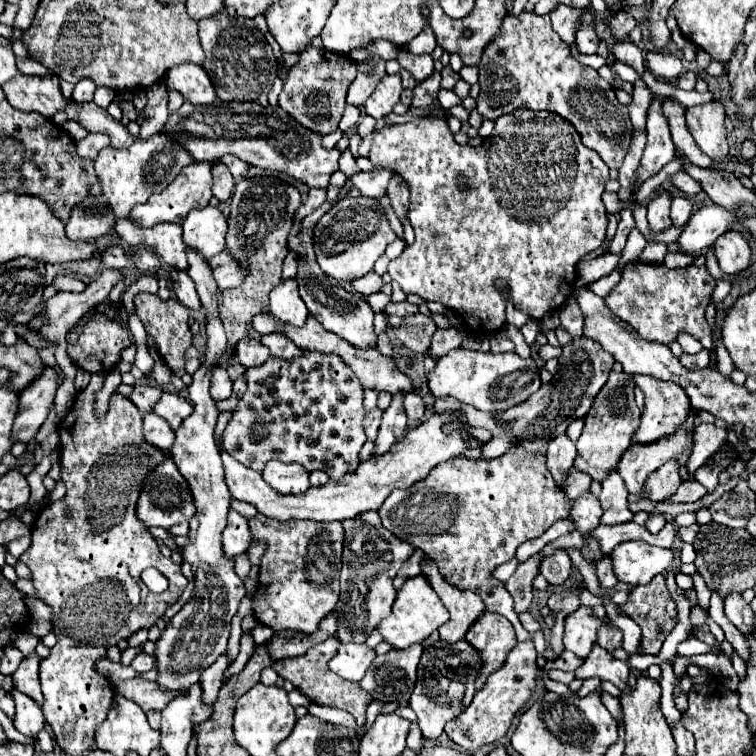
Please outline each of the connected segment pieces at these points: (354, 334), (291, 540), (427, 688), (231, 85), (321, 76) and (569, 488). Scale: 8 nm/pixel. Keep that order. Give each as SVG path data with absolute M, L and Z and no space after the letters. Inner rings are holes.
M293 229L293 233L289 235L289 247L295 249L301 259L299 259L299 273L297 273L297 281L299 281L299 293L301 293L301 299L305 301L309 313L313 317L317 317L317 321L327 329L327 331L333 331L335 335L339 335L341 339L349 341L353 347L357 349L375 349L377 345L377 335L373 331L373 311L369 307L367 301L363 301L361 295L357 293L349 293L345 287L333 283L333 279L327 277L327 273L323 273L319 267L317 267L317 261L315 261L315 253L313 253L313 231L299 231L299 229Z
M257 513L249 517L249 529L253 543L263 541L267 545L261 565L259 565L259 589L253 595L253 611L257 621L269 625L275 631L293 629L293 631L315 631L319 621L335 609L339 599L339 571L341 571L341 551L343 551L343 527L339 521L317 523L317 521L273 521Z
M439 639L433 647L427 647L423 651L417 685L411 693L409 705L417 713L417 723L425 739L437 739L443 733L445 723L455 719L471 703L475 695L475 681L479 675L481 675L481 653L475 647L471 647L467 639L461 639L457 643L443 643ZM447 679L465 681L465 685L441 685L441 681Z
M223 9L221 13L199 21L199 37L205 51L203 67L221 101L257 101L261 93L267 93L273 87L273 81L279 75L277 59L253 19L229 17Z
M335 55L337 59L317 59L317 67L293 67L285 79L279 95L279 107L293 115L297 123L315 133L333 133L343 117L347 87L357 75L357 63L349 57Z
M571 469L569 475L567 475L567 479L563 479L563 485L565 485L565 493L567 493L569 499L571 497L579 499L579 495L589 493L591 479L589 479L589 475L585 475L585 473L577 471L577 469Z

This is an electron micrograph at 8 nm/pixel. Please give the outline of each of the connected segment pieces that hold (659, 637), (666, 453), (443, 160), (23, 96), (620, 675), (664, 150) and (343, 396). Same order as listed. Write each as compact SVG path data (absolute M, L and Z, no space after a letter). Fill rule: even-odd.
M657 577L653 583L635 587L629 593L623 611L641 627L641 653L657 655L665 637L675 625L677 607L667 593L667 587L657 587Z
M679 431L669 439L657 439L645 445L631 445L617 465L617 473L627 485L629 493L641 493L647 477L657 471L667 459L689 459L691 453L691 435Z
M519 107L507 115L497 117L495 121L495 131L479 145L479 147L471 147L471 145L459 145L453 139L453 133L449 131L447 119L445 117L421 117L415 119L411 123L405 125L385 125L381 131L377 131L371 151L369 151L369 159L375 165L387 165L391 171L401 173L407 183L409 183L409 191L411 191L411 205L409 205L409 221L415 229L415 243L407 245L405 251L401 253L401 257L397 257L395 261L389 263L389 275L393 281L399 283L399 287L409 295L415 293L427 301L439 301L451 309L455 309L457 313L463 315L463 321L469 325L469 329L473 329L475 333L495 333L503 327L505 323L505 305L507 299L513 301L515 309L519 309L521 313L529 315L531 319L543 319L549 311L555 311L557 307L561 307L561 303L567 301L567 297L575 291L575 265L577 261L601 247L603 239L605 239L605 229L607 229L607 211L605 205L601 201L601 195L605 191L605 183L609 181L609 167L605 165L605 161L601 161L601 157L597 155L597 151L587 149L581 143L581 135L577 133L577 129L563 117L549 113L549 111L531 111L527 107ZM455 175L467 175L469 179L469 189L461 191L457 189L455 183ZM497 279L507 281L507 291L499 291L497 289Z
M19 75L5 83L3 93L7 101L19 111L35 111L47 119L53 119L59 111L73 103L73 99L63 97L59 89L59 77L35 77L35 75Z
M593 645L593 651L583 659L581 667L575 669L577 679L587 677L599 677L605 681L611 681L613 685L625 689L627 677L629 677L629 665L625 661L615 659L609 651L601 649L601 645Z
M655 95L647 113L647 145L641 159L641 171L637 171L637 187L675 159L675 143L671 139L669 121L663 113L663 103L665 97Z
M303 349L297 359L277 359L269 357L263 365L245 371L247 391L233 411L233 419L223 431L225 451L239 463L251 467L253 471L263 471L265 463L271 459L283 463L299 463L307 471L321 469L331 479L341 479L359 465L359 451L367 437L363 431L363 387L353 373L353 369L335 353Z

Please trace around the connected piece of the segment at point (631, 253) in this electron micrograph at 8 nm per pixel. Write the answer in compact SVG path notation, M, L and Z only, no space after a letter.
M633 227L633 231L631 231L629 237L627 237L627 245L625 245L623 253L621 253L621 261L619 261L619 265L617 265L617 271L619 271L619 273L623 271L623 267L625 267L627 263L639 259L641 251L645 249L645 243L647 243L645 235L643 235L637 227Z

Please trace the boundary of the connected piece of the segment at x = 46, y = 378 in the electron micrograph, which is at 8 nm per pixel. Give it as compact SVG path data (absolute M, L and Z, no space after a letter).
M43 367L41 373L21 391L19 413L13 425L13 439L29 443L47 419L57 391L57 369Z

